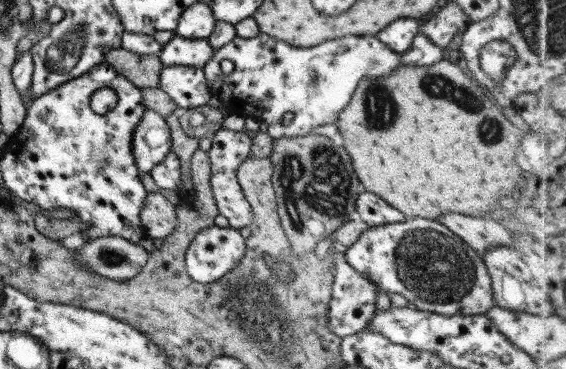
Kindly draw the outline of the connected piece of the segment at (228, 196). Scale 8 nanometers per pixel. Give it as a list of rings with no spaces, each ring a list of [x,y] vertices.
[[[221,127],[216,130],[210,138],[210,147],[206,152],[208,154],[210,166],[210,191],[214,200],[217,214],[223,216],[229,228],[239,230],[244,227],[249,227],[253,214],[249,203],[246,201],[241,187],[236,179],[237,167],[248,157],[250,151],[251,135],[243,133],[243,131],[232,131]]]

